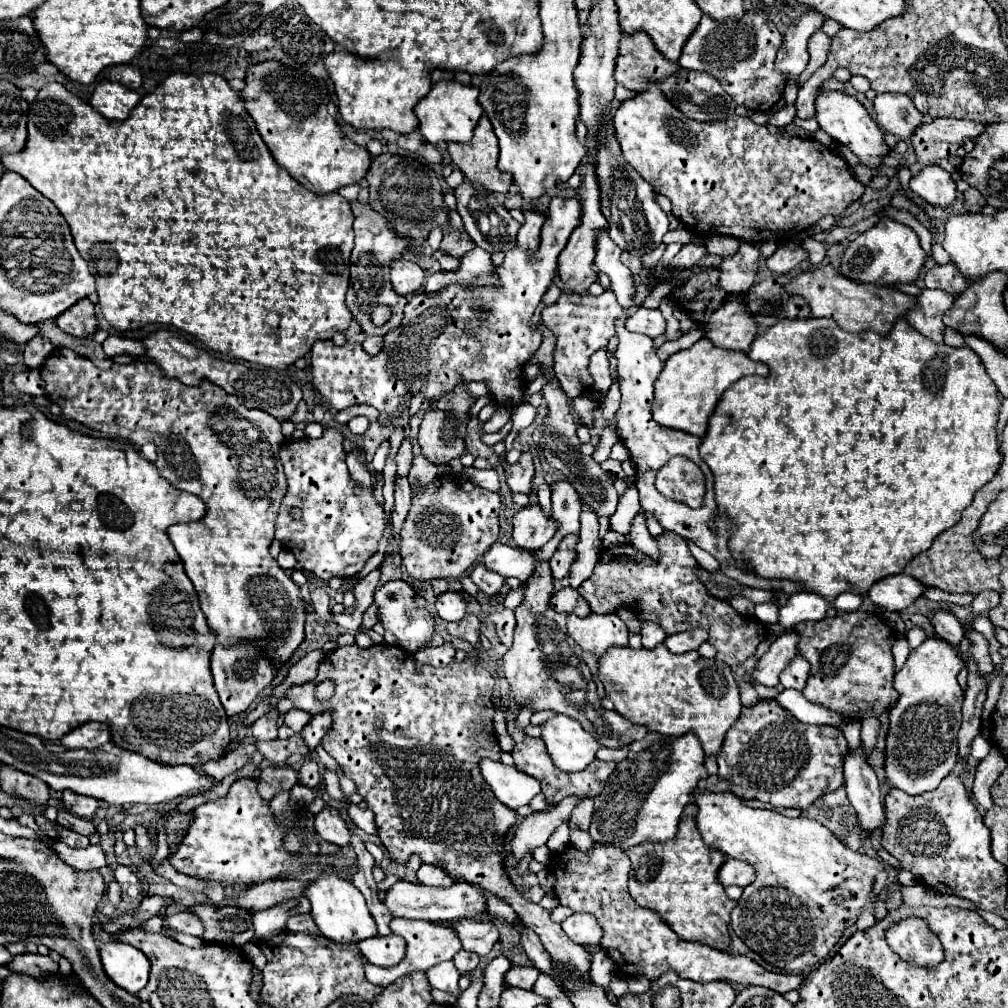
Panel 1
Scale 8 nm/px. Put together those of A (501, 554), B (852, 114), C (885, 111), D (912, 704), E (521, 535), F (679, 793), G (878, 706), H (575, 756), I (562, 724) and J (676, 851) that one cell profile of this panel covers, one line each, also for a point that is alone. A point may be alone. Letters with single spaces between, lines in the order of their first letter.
A
B
C
D
E
F
G
H I
J

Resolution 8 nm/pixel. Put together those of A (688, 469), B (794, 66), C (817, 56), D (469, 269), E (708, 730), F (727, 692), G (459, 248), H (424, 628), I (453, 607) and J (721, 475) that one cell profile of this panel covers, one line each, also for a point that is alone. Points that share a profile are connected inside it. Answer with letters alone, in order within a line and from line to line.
A
B
C
D
E F
G
H
I
J

